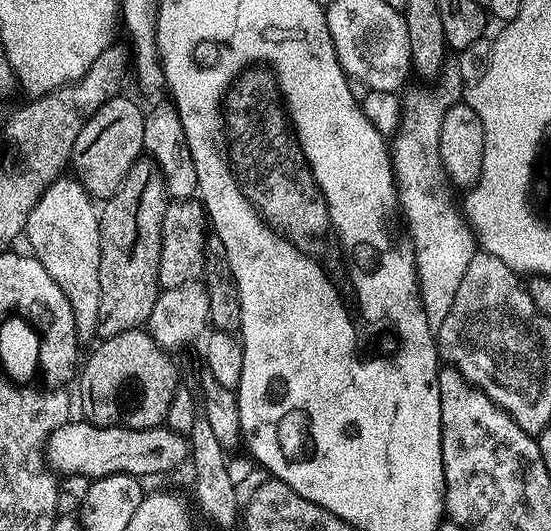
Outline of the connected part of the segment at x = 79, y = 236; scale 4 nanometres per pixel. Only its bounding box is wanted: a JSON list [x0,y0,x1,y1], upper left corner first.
[23,175,100,339]

